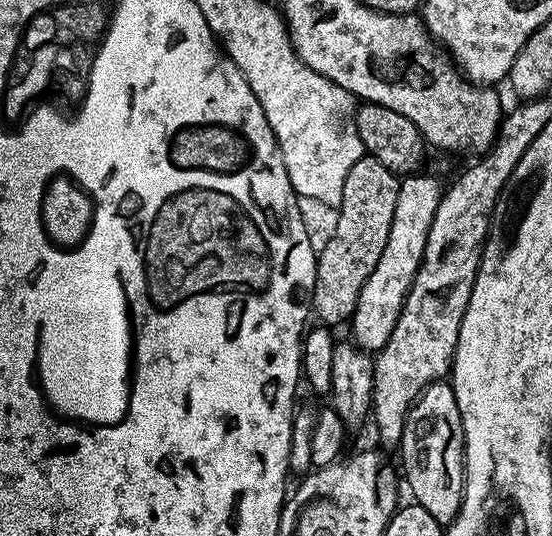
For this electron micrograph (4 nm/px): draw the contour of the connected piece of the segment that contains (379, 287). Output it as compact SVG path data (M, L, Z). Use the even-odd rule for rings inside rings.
M418 171L401 178L396 195L396 215L392 215L392 231L388 231L388 243L384 243L384 251L380 254L380 263L376 263L376 271L368 275L368 283L364 283L360 291L356 311L348 325L354 332L354 344L371 355L377 354L379 349L386 346L392 335L392 327L396 327L396 319L400 319L404 299L424 259L428 227L432 227L436 207L440 207L444 192L443 182L438 182L434 177L425 177L424 174L425 172Z

